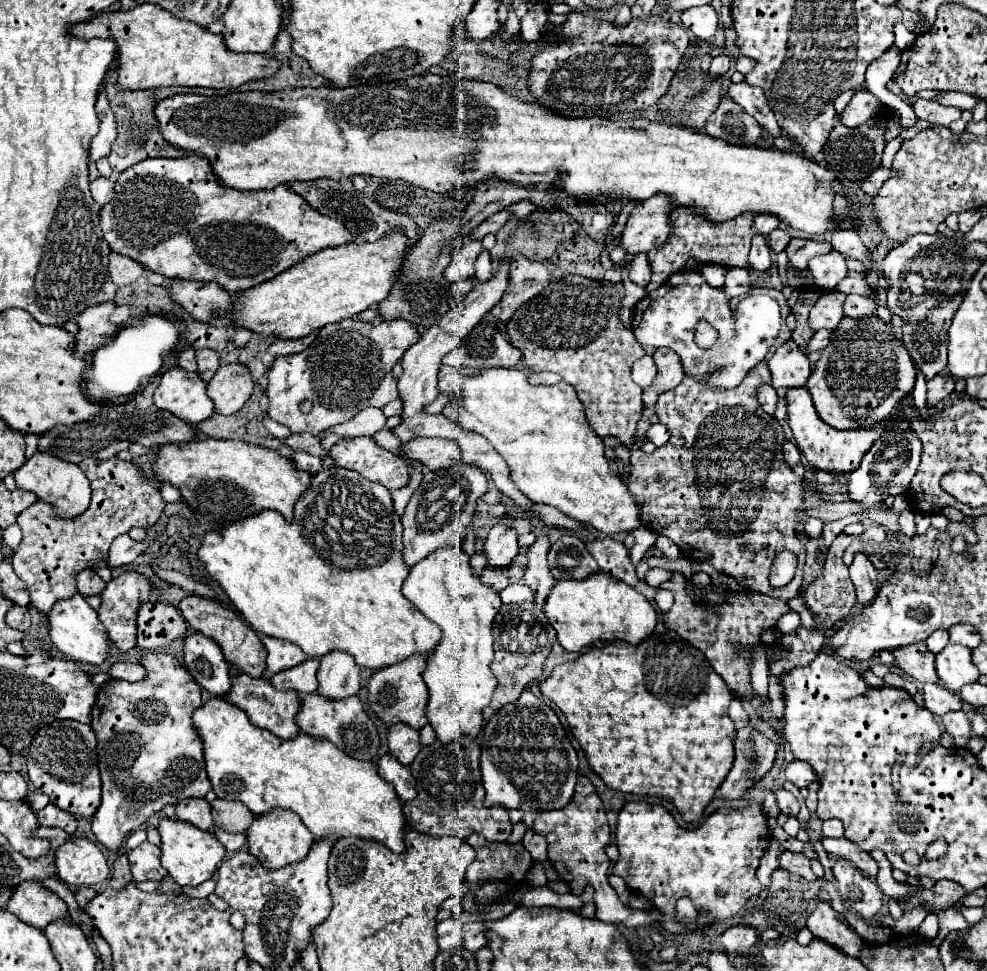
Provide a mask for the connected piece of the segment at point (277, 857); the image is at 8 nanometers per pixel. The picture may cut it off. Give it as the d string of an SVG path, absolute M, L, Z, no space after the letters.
M284 810L254 818L252 828L248 832L248 846L250 846L248 850L252 856L256 856L260 860L260 864L266 870L284 868L288 864L304 860L308 856L312 844L314 844L314 836L304 828L302 820L294 812L284 812Z

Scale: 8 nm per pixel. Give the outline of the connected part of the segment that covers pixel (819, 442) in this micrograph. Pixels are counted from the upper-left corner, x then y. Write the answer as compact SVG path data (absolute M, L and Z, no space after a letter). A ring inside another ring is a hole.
M790 388L786 392L786 398L788 398L788 422L790 422L790 428L794 432L794 440L796 440L798 448L802 450L806 462L816 470L826 470L826 472L832 472L832 474L854 472L860 466L862 456L872 448L872 444L888 428L886 420L882 420L882 422L876 422L870 428L836 430L836 428L832 428L832 426L828 426L820 420L820 416L816 414L816 408L812 404L810 392L806 388Z

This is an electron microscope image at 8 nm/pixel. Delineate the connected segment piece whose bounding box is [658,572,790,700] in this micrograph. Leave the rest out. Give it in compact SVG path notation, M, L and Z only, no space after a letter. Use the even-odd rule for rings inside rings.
M674 574L672 580L660 584L658 588L670 590L674 594L674 606L662 614L666 620L666 626L676 630L684 640L688 640L692 646L696 646L712 668L722 676L722 680L736 692L742 700L752 698L752 684L750 684L750 660L744 658L748 650L754 650L754 644L760 642L760 632L766 628L776 626L778 618L786 612L790 612L788 604L784 600L776 600L758 592L748 592L748 596L730 592L730 602L722 606L708 606L708 604L696 604L686 594L686 578L682 574Z

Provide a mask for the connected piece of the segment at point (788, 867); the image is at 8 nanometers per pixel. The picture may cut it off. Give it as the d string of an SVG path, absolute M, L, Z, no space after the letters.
M784 850L778 856L778 862L780 862L780 868L790 872L790 874L798 874L798 876L802 876L806 880L816 880L814 872L810 870L810 860L804 854L796 854L796 852Z

